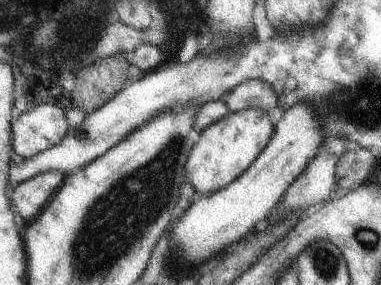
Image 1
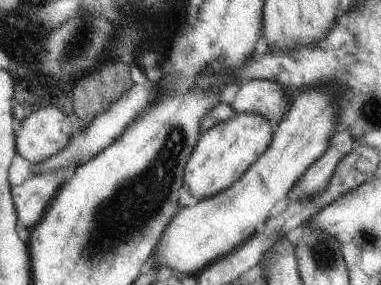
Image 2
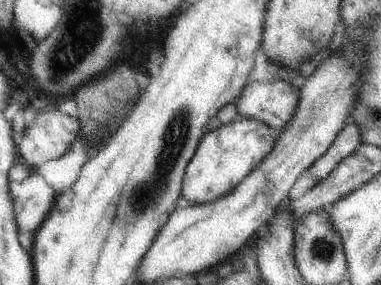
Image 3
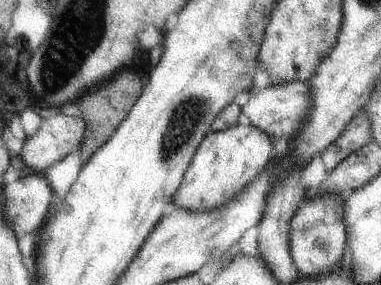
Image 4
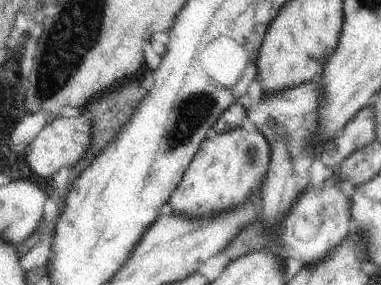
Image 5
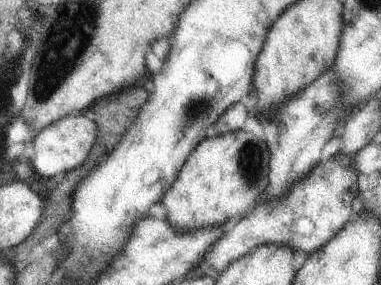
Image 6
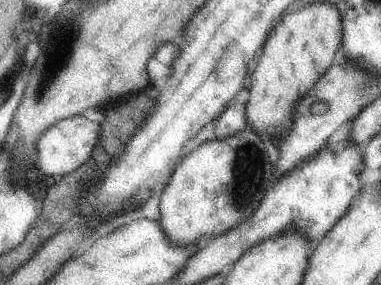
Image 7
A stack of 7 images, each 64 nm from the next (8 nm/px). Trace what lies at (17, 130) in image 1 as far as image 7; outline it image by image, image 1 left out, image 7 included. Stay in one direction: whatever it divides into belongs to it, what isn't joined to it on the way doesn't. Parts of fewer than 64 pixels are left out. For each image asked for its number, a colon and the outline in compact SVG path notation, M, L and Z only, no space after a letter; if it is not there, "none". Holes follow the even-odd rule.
2: M41 106L25 114L15 126L15 154L31 164L43 162L65 148L73 132L69 118L55 106Z
3: M57 108L37 112L33 122L23 130L17 144L17 156L23 158L31 168L37 168L67 154L71 144L77 140L77 132L77 118L65 116Z
4: M55 112L55 116L43 120L37 132L23 140L19 156L31 170L35 170L35 174L41 174L53 162L59 162L67 154L79 150L83 138L83 118L71 118Z
5: M75 116L75 118L53 118L49 124L45 124L39 134L27 144L23 156L27 166L31 168L31 172L35 176L47 178L53 176L59 168L63 166L75 166L81 156L85 154L85 150L91 144L91 128L89 128L89 120L83 116Z
6: M65 116L57 122L53 122L51 126L43 128L31 142L33 146L33 154L29 158L31 170L37 172L43 178L53 178L55 174L61 172L69 172L73 168L77 168L89 154L89 150L95 146L95 138L97 138L97 128L91 120L83 118L83 116Z
7: M83 116L65 118L61 122L53 124L35 142L35 156L33 156L35 162L33 162L33 168L37 168L39 174L43 174L43 176L55 176L55 174L67 176L69 172L77 170L79 166L83 166L89 160L93 148L97 148L99 130L101 128L99 128L97 122L89 122Z

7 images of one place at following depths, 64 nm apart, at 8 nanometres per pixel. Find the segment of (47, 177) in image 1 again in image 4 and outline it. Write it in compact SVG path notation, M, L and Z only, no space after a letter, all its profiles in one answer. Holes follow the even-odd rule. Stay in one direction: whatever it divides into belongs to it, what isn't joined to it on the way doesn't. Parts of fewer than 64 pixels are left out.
M31 174L3 186L3 212L17 240L43 228L51 194L41 174Z

